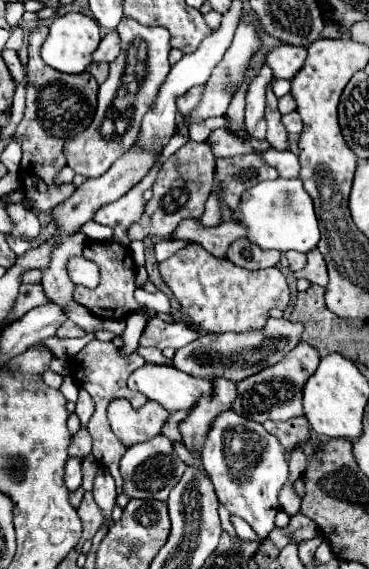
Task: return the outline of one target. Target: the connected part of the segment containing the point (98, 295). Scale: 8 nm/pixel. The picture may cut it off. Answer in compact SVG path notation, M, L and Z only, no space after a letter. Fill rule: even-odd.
M87 241L87 245L83 249L83 257L87 257L99 265L101 283L95 289L75 287L75 293L73 293L75 301L81 303L83 307L87 307L93 315L97 315L101 319L125 319L125 315L131 315L139 307L139 303L133 297L135 263L133 263L131 251L113 241Z

